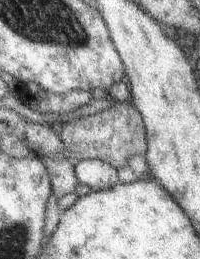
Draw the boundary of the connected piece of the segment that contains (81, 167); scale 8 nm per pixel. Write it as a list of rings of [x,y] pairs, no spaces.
[[[80,159],[74,162],[74,178],[91,191],[101,191],[116,185],[116,169],[98,159]]]

